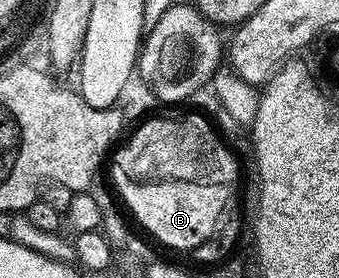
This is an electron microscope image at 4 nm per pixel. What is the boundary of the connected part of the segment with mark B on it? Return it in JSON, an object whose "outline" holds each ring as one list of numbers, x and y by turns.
{"outline":[[112,168,111,177,115,180,114,192,125,206,126,212,135,216,135,221,151,237,156,237,163,245,171,249,192,251,199,244,216,236,219,220,229,206,224,202,223,189,204,188,194,183,149,185,144,180,135,180,124,169]]}

